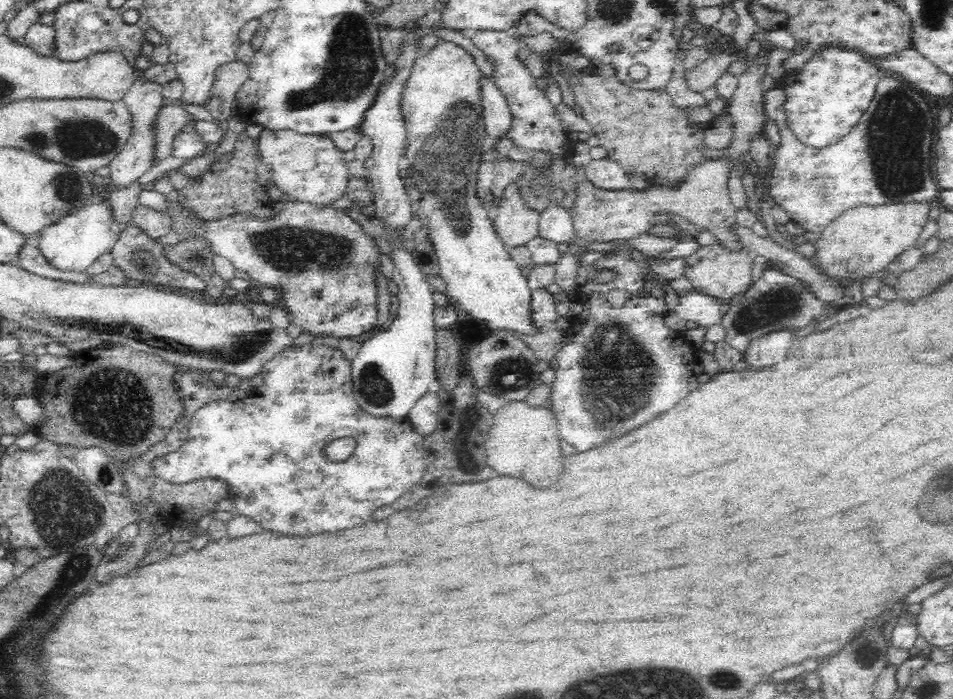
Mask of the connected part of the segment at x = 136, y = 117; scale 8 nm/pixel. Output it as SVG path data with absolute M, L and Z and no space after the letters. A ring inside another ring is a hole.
M140 76L135 79L128 92L123 96L122 100L126 103L132 132L130 138L126 142L126 146L109 164L110 182L113 189L126 188L130 184L136 182L143 174L146 174L154 166L156 155L156 114L163 107L162 100L162 83L157 83Z

